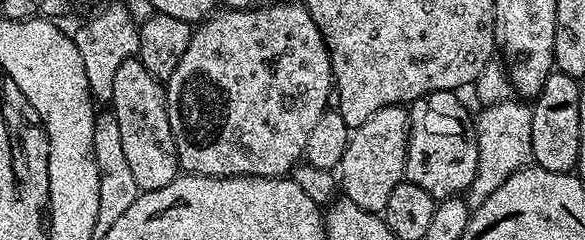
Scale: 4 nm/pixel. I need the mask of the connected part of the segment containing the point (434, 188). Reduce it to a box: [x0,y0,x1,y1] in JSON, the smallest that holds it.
[403,91,479,202]

